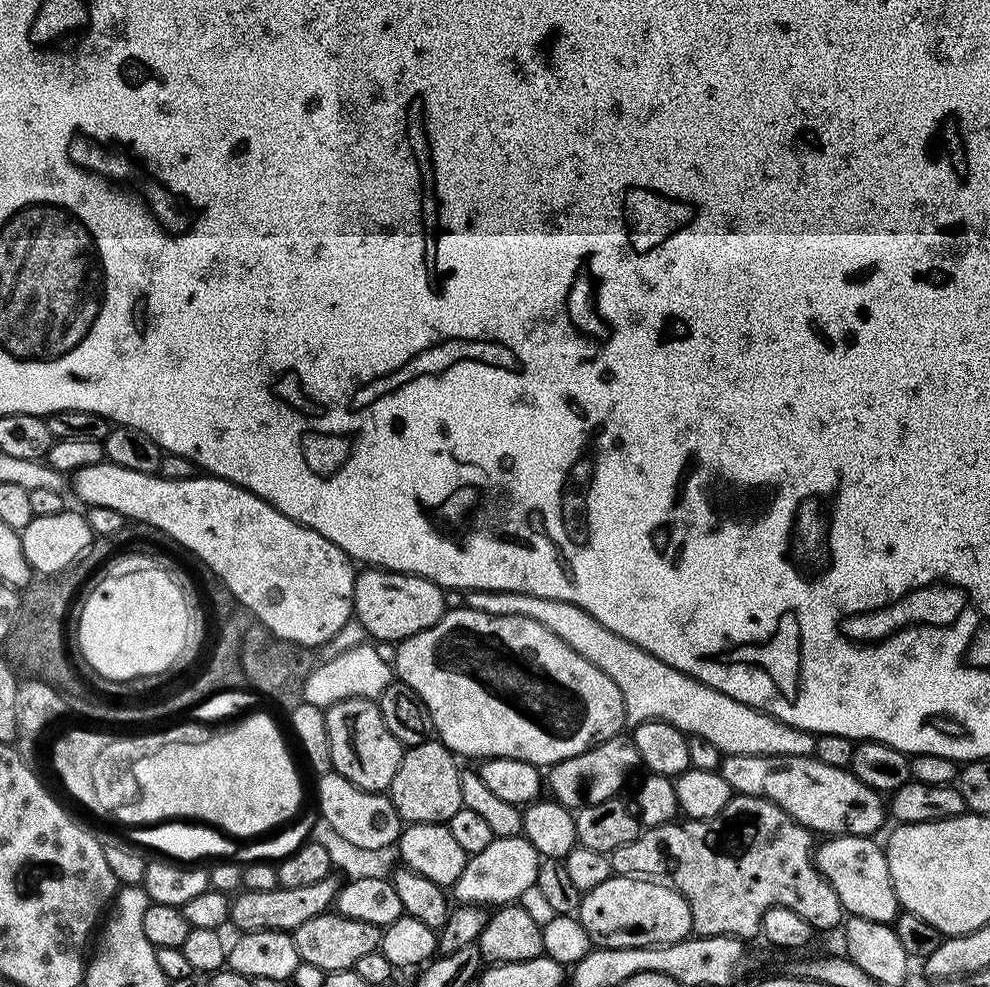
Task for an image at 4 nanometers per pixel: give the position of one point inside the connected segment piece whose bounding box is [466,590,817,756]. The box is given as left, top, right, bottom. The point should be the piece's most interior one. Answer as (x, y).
(651, 690)

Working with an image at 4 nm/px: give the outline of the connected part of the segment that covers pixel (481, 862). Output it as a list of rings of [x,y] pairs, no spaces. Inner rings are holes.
[[[523,834],[514,838],[495,837],[490,842],[490,846],[486,846],[486,850],[478,850],[478,854],[468,857],[462,874],[458,874],[458,878],[450,885],[451,899],[460,906],[472,906],[477,902],[484,906],[489,906],[488,904],[492,904],[491,906],[503,906],[517,903],[526,890],[536,886],[541,859],[540,853],[536,852],[534,845]]]

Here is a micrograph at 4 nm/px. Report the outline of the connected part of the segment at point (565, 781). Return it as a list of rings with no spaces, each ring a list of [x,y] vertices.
[[[617,734],[608,740],[601,740],[587,748],[582,754],[578,754],[574,758],[566,758],[562,762],[551,765],[546,772],[546,788],[550,793],[551,799],[556,801],[562,807],[569,810],[579,810],[587,804],[597,804],[598,802],[606,802],[607,800],[619,797],[620,791],[624,788],[624,783],[628,780],[628,775],[635,768],[641,767],[640,755],[634,746],[631,735]]]

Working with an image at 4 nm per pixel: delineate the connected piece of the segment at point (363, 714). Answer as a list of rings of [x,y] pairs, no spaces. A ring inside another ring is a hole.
[[[352,696],[330,705],[324,712],[324,718],[333,769],[362,790],[387,793],[390,782],[394,782],[394,774],[398,774],[405,745],[390,734],[379,703],[375,699]]]

